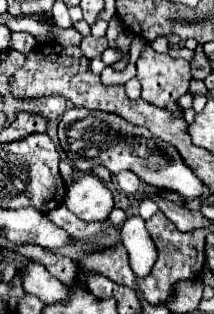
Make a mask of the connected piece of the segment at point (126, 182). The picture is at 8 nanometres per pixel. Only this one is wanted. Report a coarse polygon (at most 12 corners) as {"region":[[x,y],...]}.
{"region":[[119,172],[117,184],[129,196],[141,180],[133,172]]}

